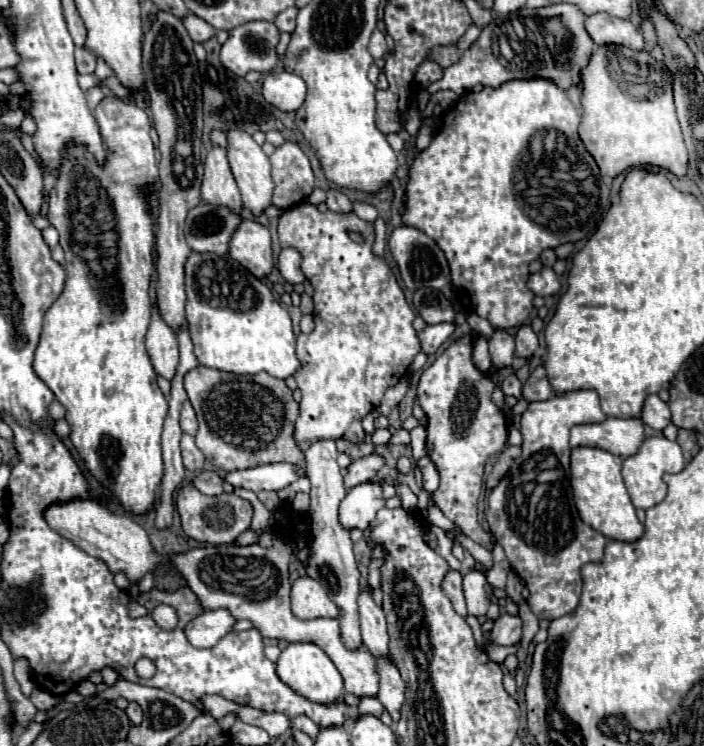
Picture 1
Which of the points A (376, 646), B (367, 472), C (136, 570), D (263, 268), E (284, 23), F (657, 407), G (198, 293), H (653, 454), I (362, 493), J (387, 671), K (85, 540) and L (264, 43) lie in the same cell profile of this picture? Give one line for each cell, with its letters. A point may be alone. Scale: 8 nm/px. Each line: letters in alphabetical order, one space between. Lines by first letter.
A
B
C K
D
E
F
G
H
I
J
L

